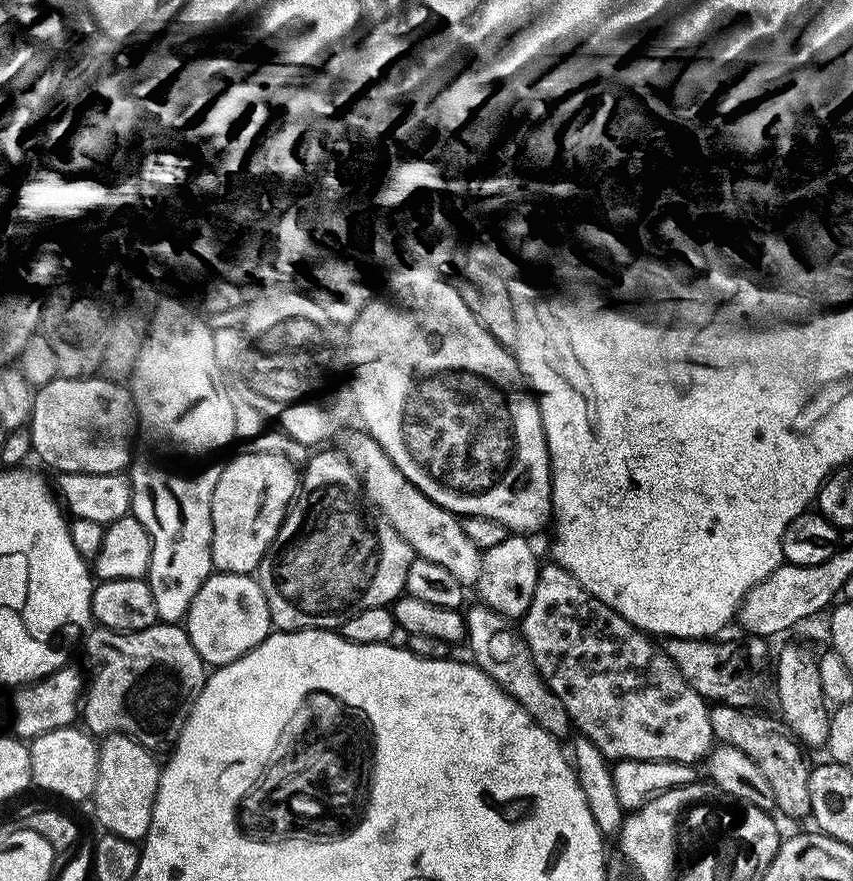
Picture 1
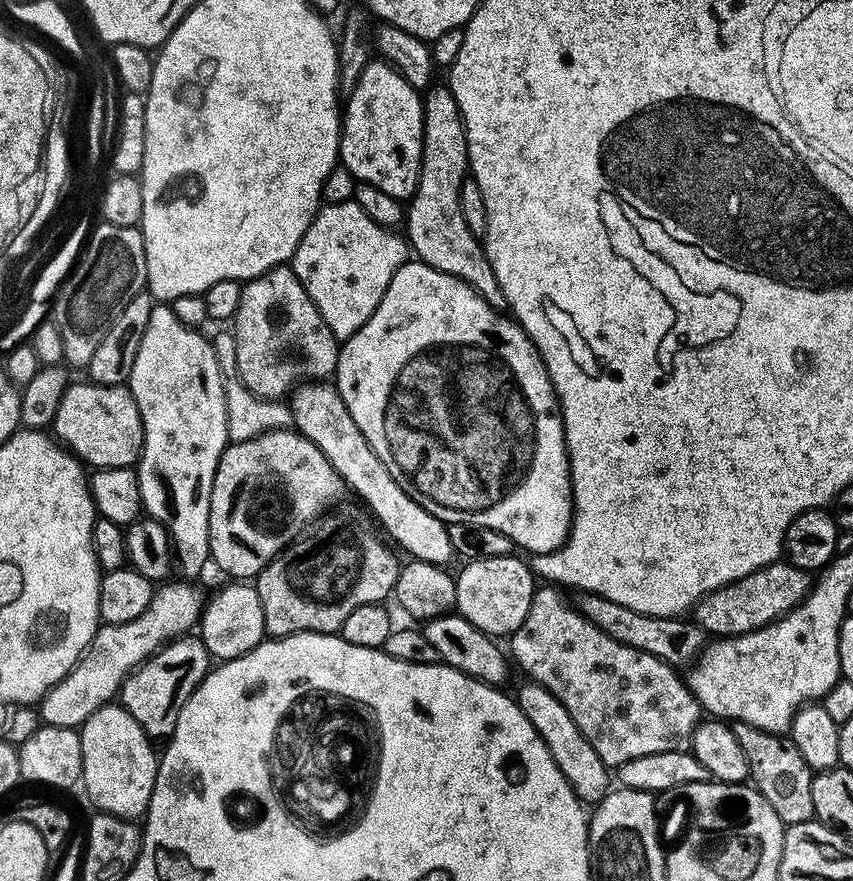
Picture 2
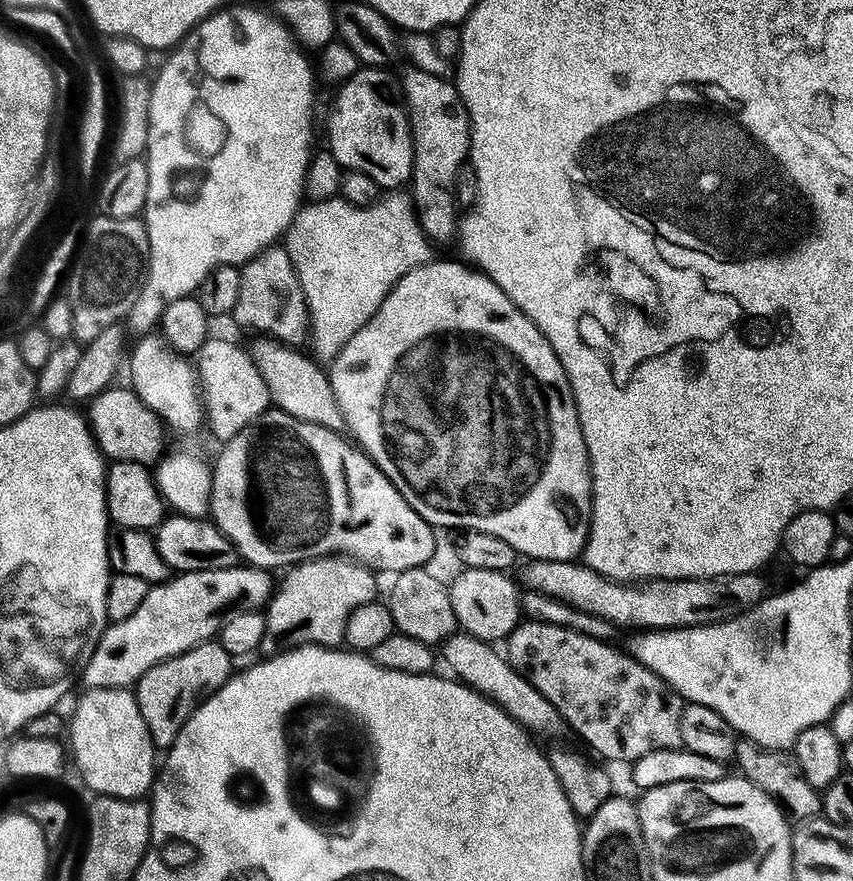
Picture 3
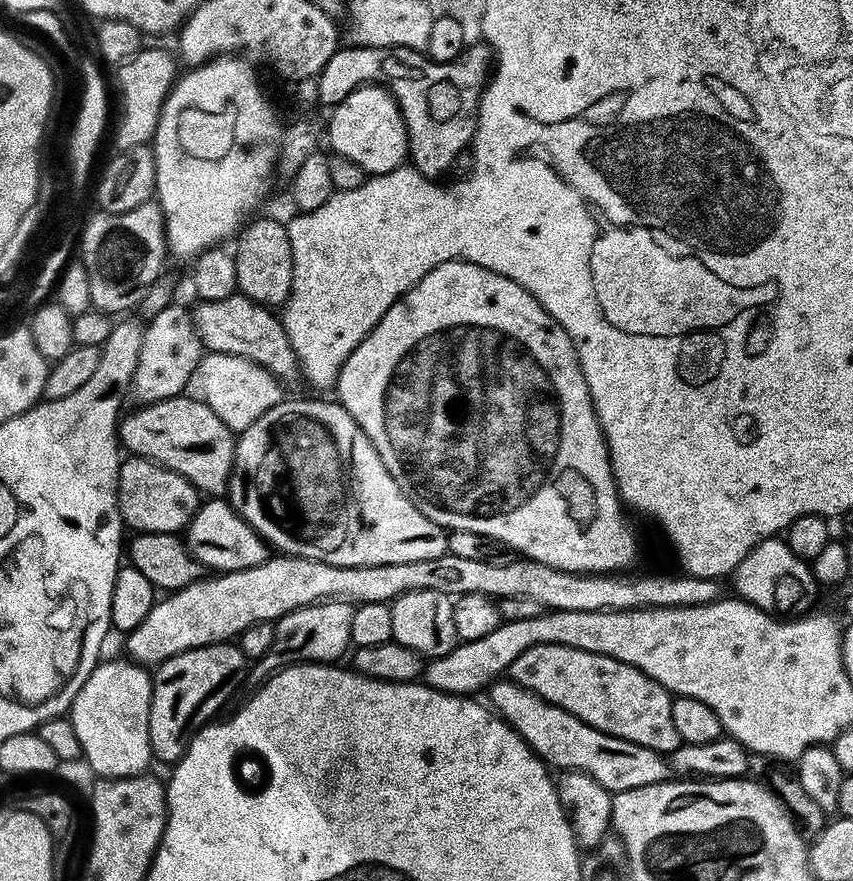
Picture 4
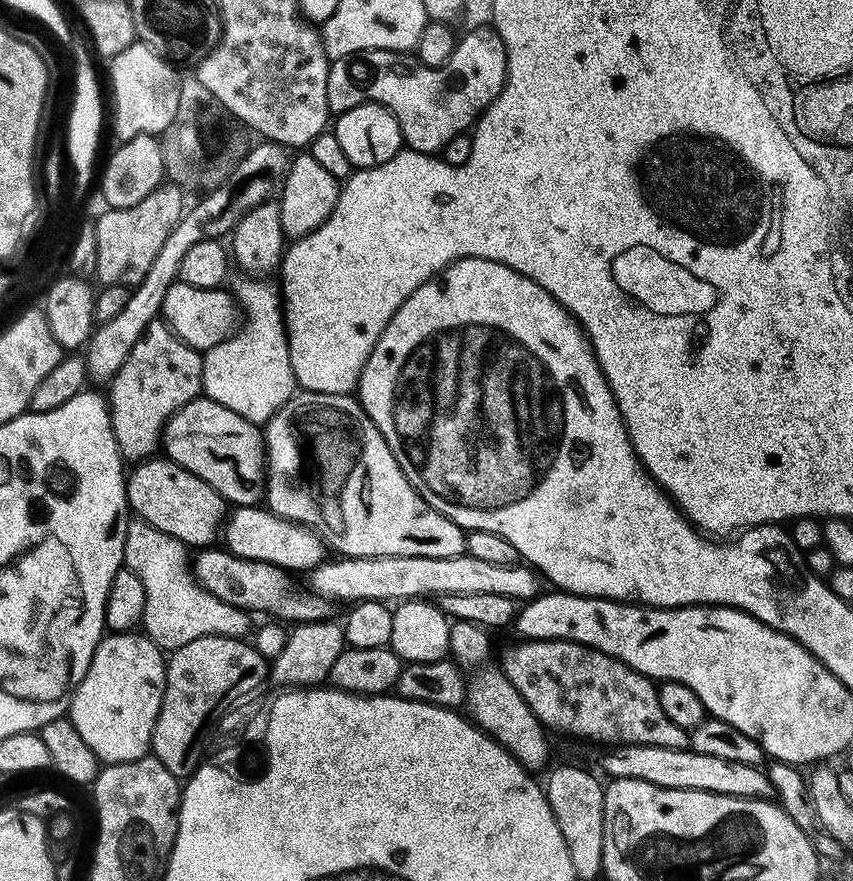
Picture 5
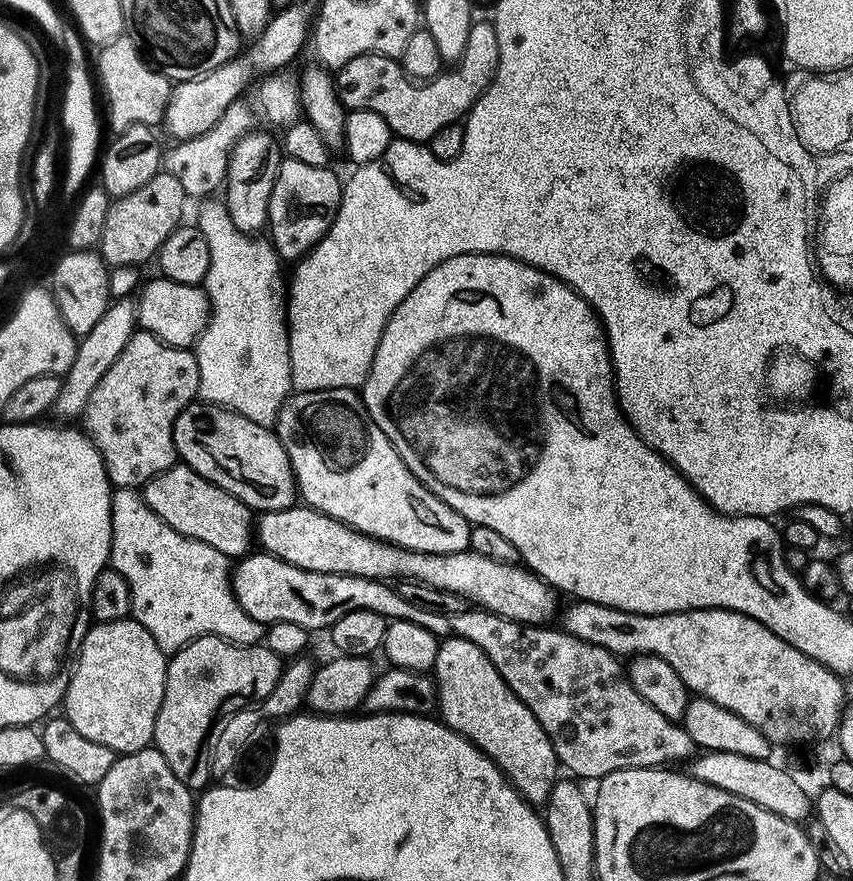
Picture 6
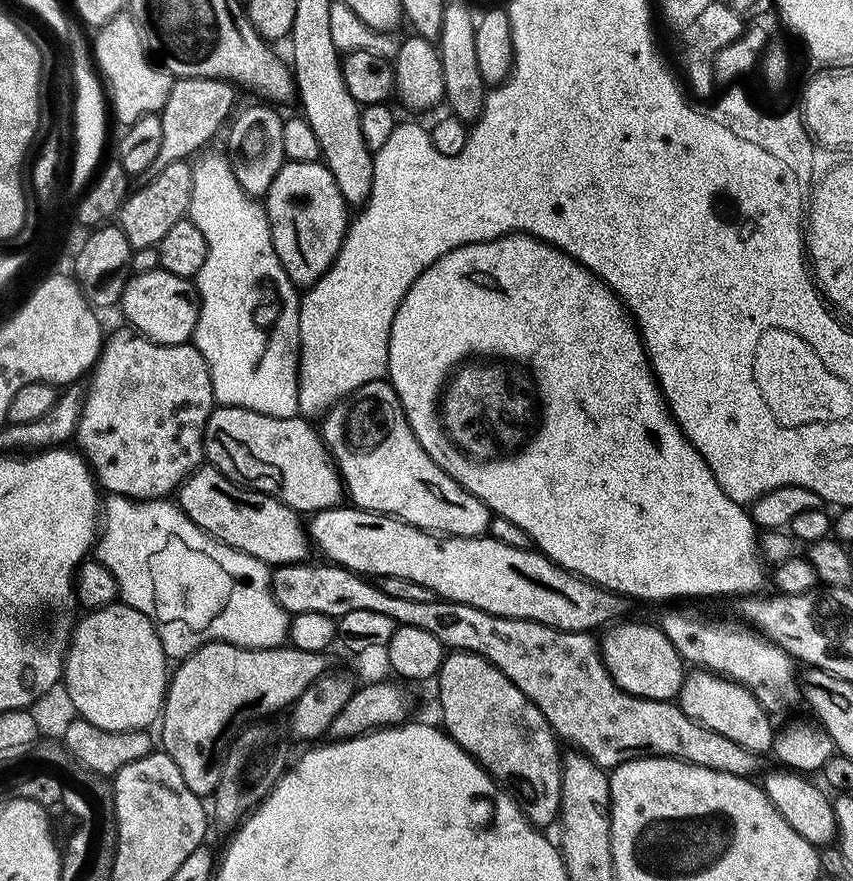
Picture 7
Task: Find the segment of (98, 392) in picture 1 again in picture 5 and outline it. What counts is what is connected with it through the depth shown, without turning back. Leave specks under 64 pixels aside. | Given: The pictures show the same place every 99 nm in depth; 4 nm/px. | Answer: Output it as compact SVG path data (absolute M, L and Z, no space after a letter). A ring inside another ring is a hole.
M205 394L186 402L186 406L182 406L165 422L162 452L167 459L190 470L190 474L198 474L202 482L210 482L210 486L214 486L214 490L218 490L229 505L255 507L265 495L263 431Z

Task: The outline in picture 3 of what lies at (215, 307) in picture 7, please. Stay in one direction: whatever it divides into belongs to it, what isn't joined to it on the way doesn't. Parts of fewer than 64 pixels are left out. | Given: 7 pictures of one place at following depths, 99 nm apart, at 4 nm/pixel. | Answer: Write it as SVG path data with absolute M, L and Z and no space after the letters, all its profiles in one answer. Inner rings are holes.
M209 338L196 353L196 369L204 395L208 426L209 429L212 428L213 434L218 438L217 441L223 442L234 437L269 409L271 396L268 387L262 376L258 374L256 364L247 351L235 350L234 347L222 344L215 338Z

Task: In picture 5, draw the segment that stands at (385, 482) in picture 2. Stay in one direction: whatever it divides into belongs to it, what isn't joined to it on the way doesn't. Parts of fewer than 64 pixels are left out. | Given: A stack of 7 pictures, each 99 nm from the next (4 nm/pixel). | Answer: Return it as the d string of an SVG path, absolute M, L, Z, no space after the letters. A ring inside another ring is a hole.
M172 283L162 299L159 315L179 340L190 345L195 352L205 354L212 347L237 335L242 320L235 295L226 289L227 287L221 286L202 290L199 286Z

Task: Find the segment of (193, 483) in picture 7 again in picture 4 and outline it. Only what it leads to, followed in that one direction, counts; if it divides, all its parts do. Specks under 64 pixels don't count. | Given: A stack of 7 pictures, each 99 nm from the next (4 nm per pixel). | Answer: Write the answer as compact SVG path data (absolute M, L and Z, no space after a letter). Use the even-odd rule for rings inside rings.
M133 455L121 459L116 497L120 516L124 519L125 525L136 534L183 533L202 503L201 493L182 474L161 464L155 464L152 460Z

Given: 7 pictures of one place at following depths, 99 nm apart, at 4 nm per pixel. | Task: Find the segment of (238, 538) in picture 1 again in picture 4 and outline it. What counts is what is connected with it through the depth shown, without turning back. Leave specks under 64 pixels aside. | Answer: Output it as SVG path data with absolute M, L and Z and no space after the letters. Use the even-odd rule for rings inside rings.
M284 398L273 408L266 410L257 421L243 432L236 441L235 471L244 479L244 497L238 503L238 511L245 522L251 526L277 553L285 556L301 556L318 562L326 562L330 566L357 568L358 566L386 566L398 562L422 562L430 558L438 558L448 552L448 532L435 524L422 510L418 510L416 500L409 493L403 492L390 478L390 470L386 470L378 450L374 450L374 442L366 438L362 426L350 418L350 414L335 399L332 400L289 400Z

